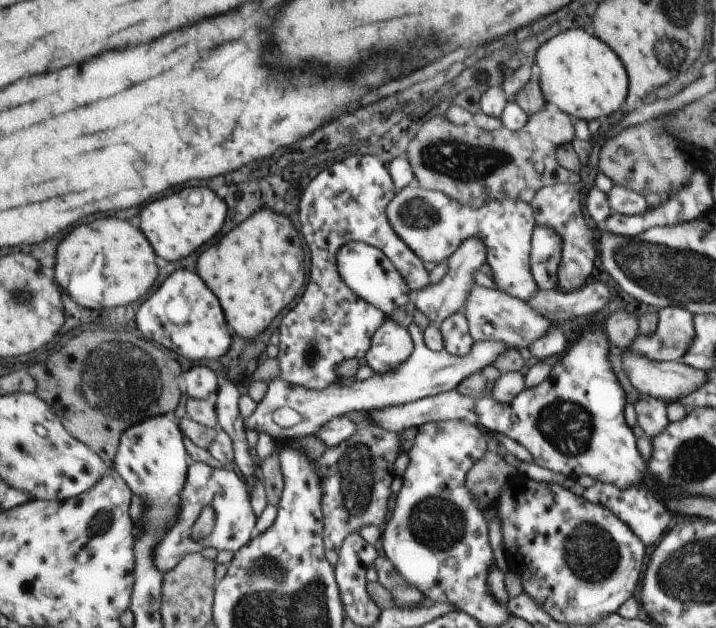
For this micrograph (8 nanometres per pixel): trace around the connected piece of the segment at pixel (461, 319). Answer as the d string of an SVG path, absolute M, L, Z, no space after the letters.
M461 310L450 314L440 324L444 349L456 356L469 354L473 342L468 331L468 322Z

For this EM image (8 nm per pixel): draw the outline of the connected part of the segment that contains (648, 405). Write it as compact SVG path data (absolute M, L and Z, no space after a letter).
M640 394L633 408L636 414L636 423L649 438L661 434L661 430L669 422L666 418L666 404L655 400L651 396Z

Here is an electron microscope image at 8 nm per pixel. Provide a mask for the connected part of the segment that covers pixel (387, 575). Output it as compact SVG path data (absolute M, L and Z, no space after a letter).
M382 554L373 562L373 568L377 574L377 582L391 593L391 598L397 608L417 608L418 602L421 602L423 594L416 588L409 586L395 572L393 565Z

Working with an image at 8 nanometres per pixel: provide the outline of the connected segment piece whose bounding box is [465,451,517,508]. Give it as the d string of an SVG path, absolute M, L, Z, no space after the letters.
M489 451L472 466L465 486L472 491L477 508L487 508L515 474L517 470L508 466L497 453Z

